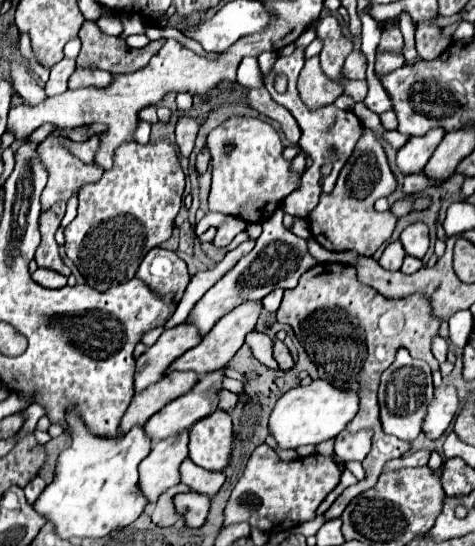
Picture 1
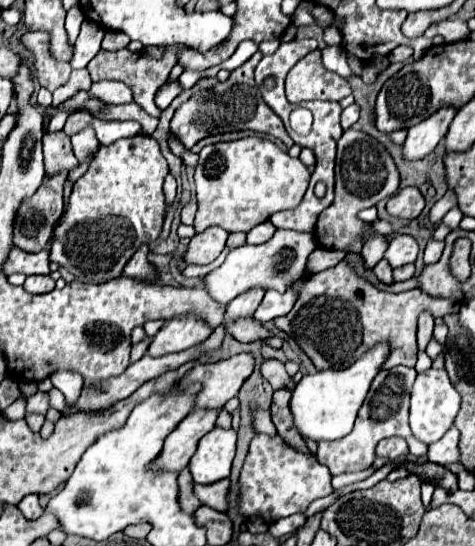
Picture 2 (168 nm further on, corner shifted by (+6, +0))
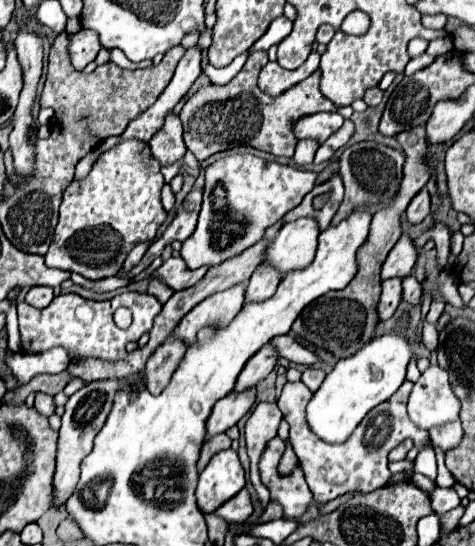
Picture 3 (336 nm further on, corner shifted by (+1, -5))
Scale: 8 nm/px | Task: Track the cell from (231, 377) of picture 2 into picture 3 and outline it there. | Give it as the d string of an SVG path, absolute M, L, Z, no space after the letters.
M265 344L265 346L245 364L243 372L239 374L239 380L237 380L235 390L239 392L239 388L257 386L257 382L261 382L263 378L267 378L267 374L277 366L277 360L279 360L279 352L277 352L271 344Z

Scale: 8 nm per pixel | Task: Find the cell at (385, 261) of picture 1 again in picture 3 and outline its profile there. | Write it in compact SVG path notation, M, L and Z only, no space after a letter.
M391 278L391 280L383 282L381 300L377 304L377 314L379 314L381 322L389 320L395 314L399 302L401 302L401 292L403 292L403 288L401 288L401 280L399 278Z

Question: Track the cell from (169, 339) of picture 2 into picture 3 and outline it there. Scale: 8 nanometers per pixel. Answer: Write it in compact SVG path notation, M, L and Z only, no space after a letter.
M237 284L233 288L227 288L223 292L215 292L201 300L189 314L183 316L183 320L175 328L175 336L181 338L185 344L193 344L197 338L197 332L209 324L231 322L233 316L239 312L245 300L245 288L247 284Z

